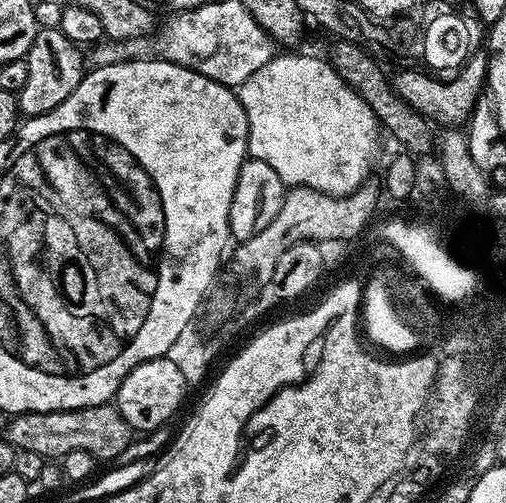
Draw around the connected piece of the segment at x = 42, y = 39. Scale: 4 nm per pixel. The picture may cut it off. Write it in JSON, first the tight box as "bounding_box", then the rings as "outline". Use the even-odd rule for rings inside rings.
{"bounding_box":[17,29,85,116],"outline":[[[40,29],[26,56],[28,79],[17,93],[17,110],[20,115],[42,116],[55,110],[57,104],[68,101],[85,76],[85,54],[80,47],[62,34],[59,29]],[[84,62],[84,66],[83,66]]]}

